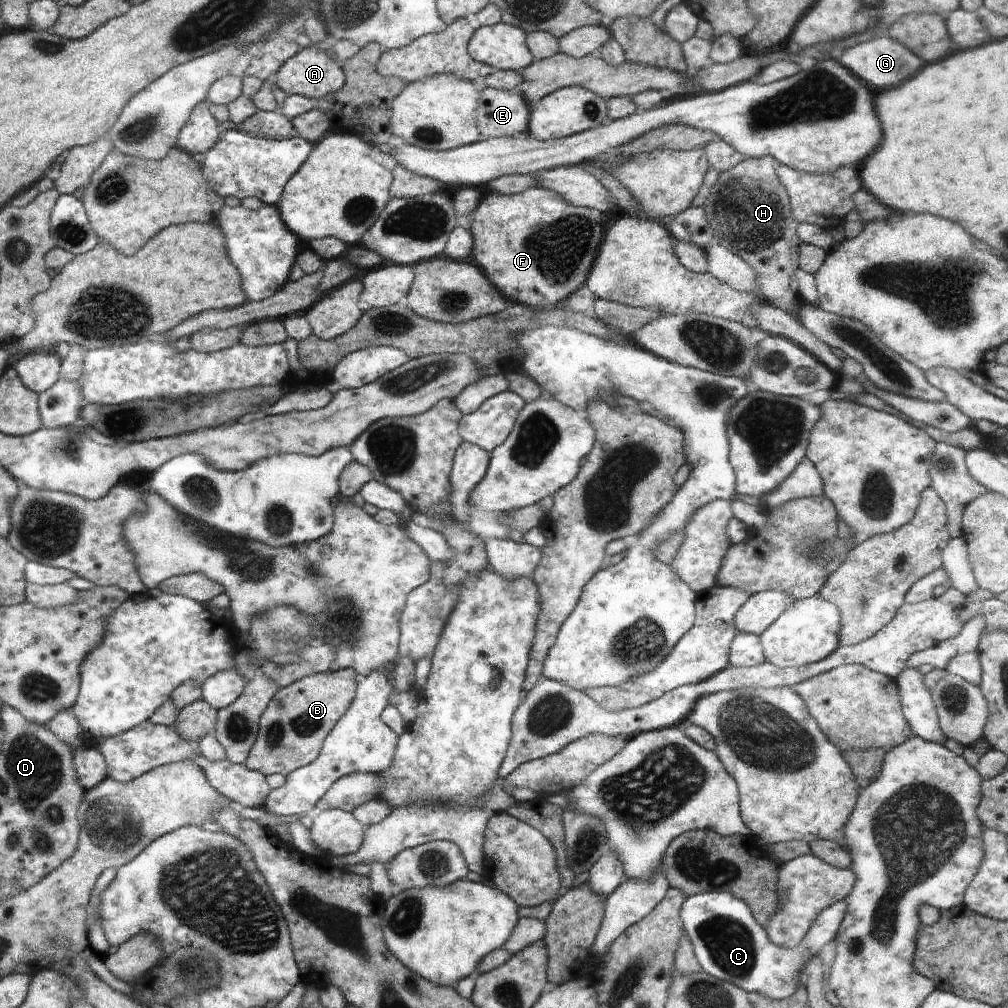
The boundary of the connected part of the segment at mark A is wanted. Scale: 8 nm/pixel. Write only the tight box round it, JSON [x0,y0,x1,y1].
[273,44,346,100]

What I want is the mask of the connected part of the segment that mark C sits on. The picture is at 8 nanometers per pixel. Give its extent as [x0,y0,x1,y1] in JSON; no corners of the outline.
[680,891,847,999]

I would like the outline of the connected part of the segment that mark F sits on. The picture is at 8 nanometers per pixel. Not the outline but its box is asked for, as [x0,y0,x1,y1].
[472,186,604,308]

